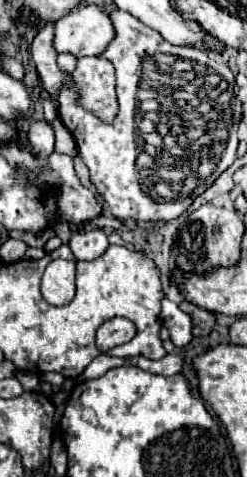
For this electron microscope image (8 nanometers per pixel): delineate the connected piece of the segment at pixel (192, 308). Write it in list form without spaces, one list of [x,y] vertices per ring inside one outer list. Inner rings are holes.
[[[189,301],[179,303],[179,309],[191,315],[191,319],[193,319],[193,335],[195,337],[205,337],[205,335],[209,335],[213,331],[215,315],[211,311],[205,311],[205,309],[189,303]]]

